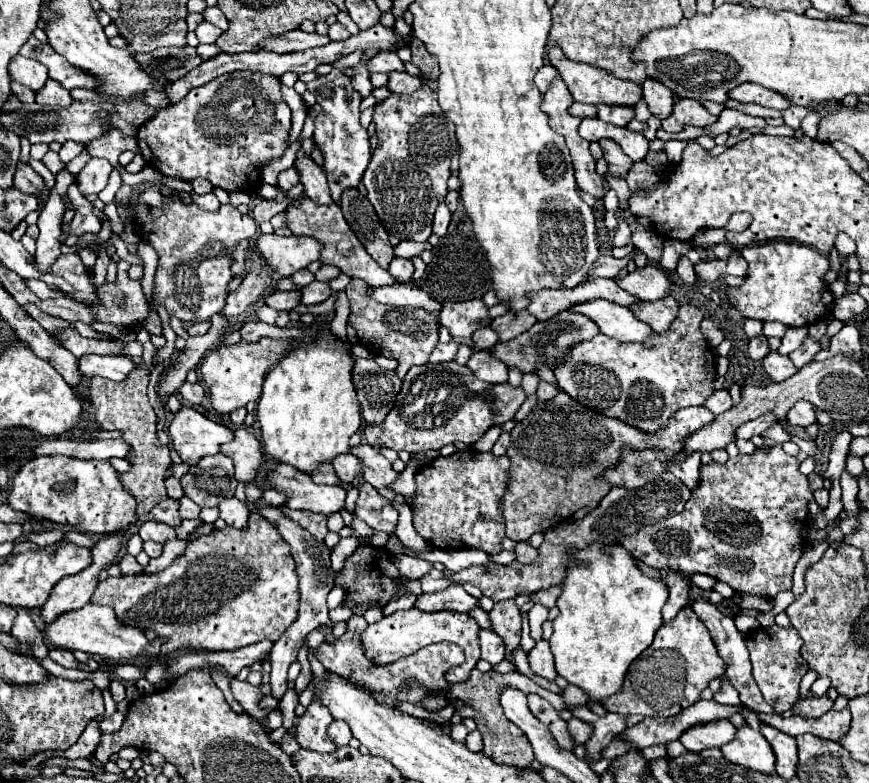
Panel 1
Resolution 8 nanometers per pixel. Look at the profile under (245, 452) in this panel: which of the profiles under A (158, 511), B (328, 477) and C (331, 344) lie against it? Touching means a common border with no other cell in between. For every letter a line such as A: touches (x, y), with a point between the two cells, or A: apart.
A: apart
B: apart
C: touches (263, 448)

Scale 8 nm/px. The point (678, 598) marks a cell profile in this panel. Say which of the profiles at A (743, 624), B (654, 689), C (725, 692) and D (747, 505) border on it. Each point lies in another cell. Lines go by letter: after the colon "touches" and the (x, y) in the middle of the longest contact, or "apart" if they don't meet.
A: apart
B: touches (676, 613)
C: apart
D: touches (680, 572)

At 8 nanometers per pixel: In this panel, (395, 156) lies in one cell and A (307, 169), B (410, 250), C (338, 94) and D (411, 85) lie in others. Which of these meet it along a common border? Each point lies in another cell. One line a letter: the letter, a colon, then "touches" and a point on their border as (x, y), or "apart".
A: apart
B: touches (414, 240)
C: touches (366, 167)
D: touches (410, 93)

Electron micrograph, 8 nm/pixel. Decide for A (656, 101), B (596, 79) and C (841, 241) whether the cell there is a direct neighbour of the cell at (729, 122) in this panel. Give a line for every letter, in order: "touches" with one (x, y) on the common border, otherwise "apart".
A: apart
B: apart
C: apart

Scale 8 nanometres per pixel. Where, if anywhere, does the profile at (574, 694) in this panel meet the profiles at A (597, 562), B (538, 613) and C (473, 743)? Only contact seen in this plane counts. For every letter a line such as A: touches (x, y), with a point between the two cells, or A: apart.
A: touches (580, 688)
B: apart
C: touches (482, 739)

